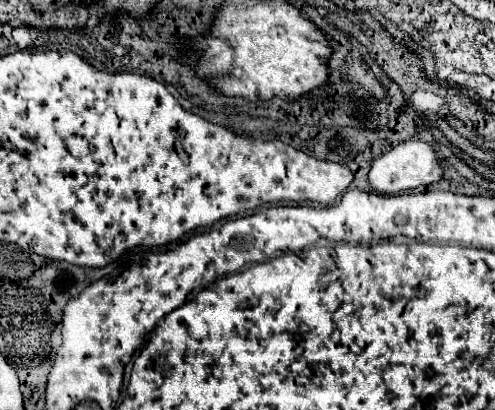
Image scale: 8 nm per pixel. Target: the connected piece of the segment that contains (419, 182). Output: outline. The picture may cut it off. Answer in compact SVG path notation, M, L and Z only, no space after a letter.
M410 140L410 142L402 142L402 144L394 146L390 152L386 152L378 160L374 160L368 178L376 192L400 194L406 190L414 190L418 186L428 186L428 184L440 182L444 178L444 170L440 166L438 154L434 152L434 148L430 144L420 142L420 140Z

